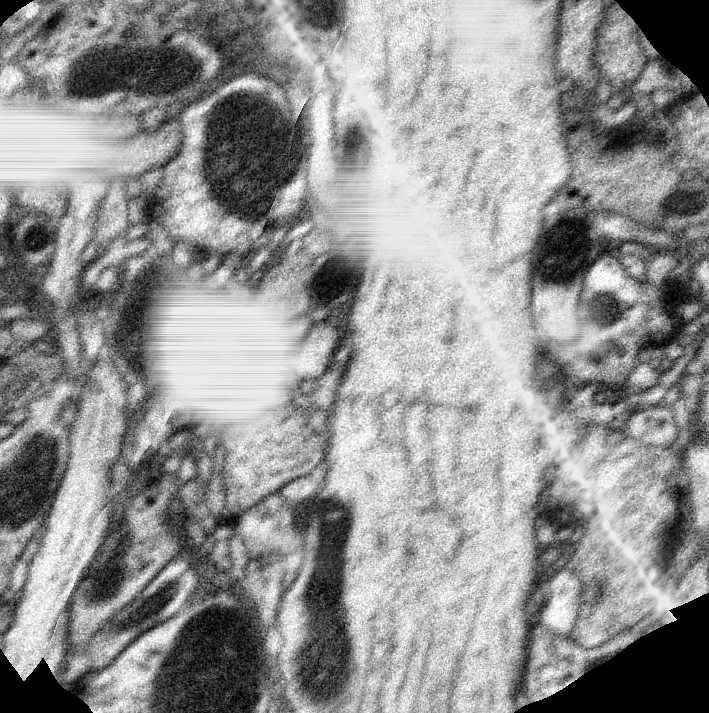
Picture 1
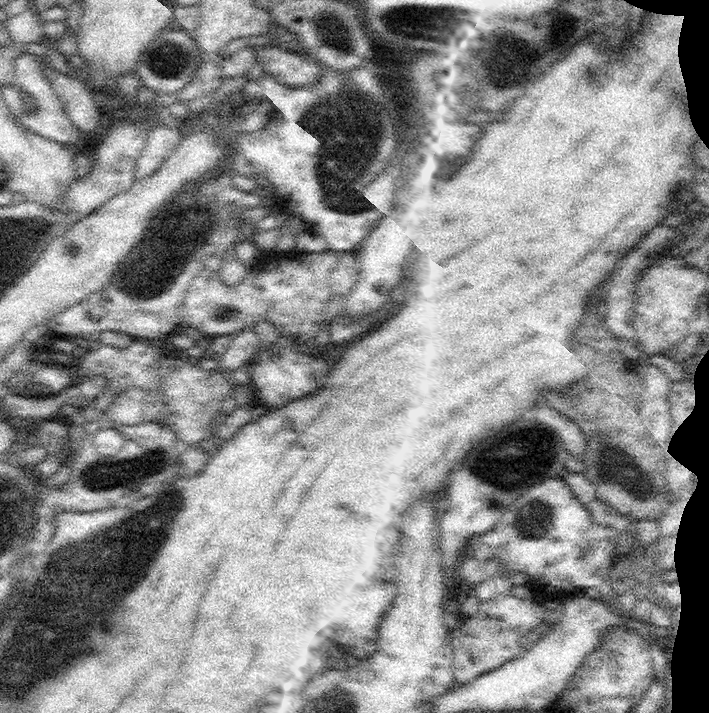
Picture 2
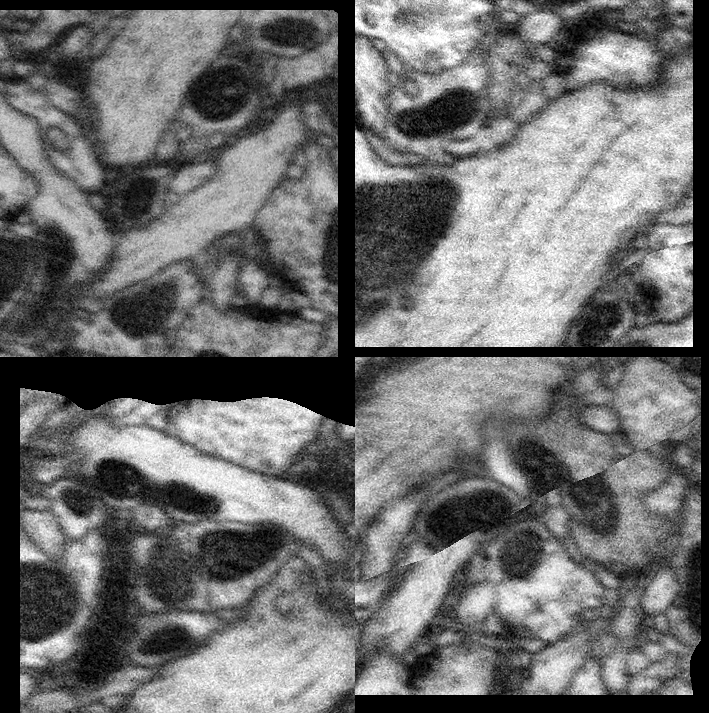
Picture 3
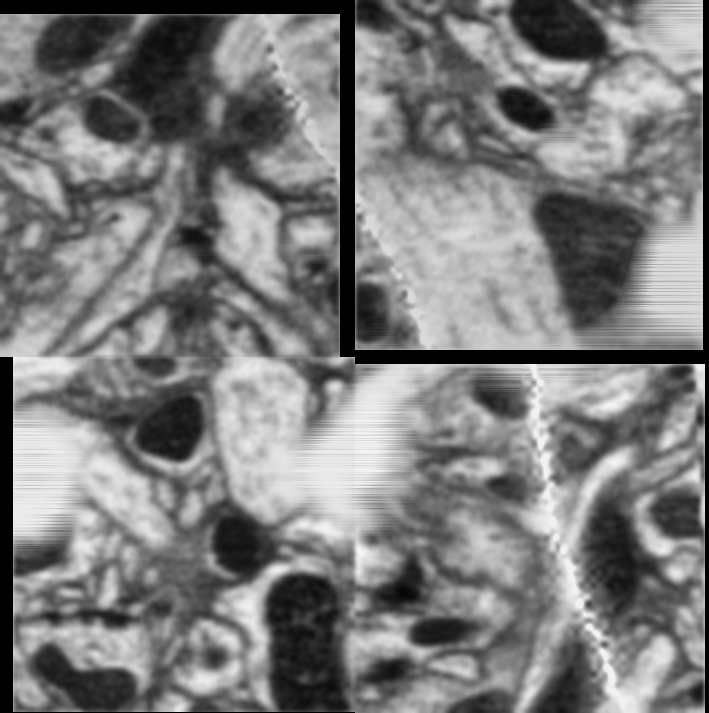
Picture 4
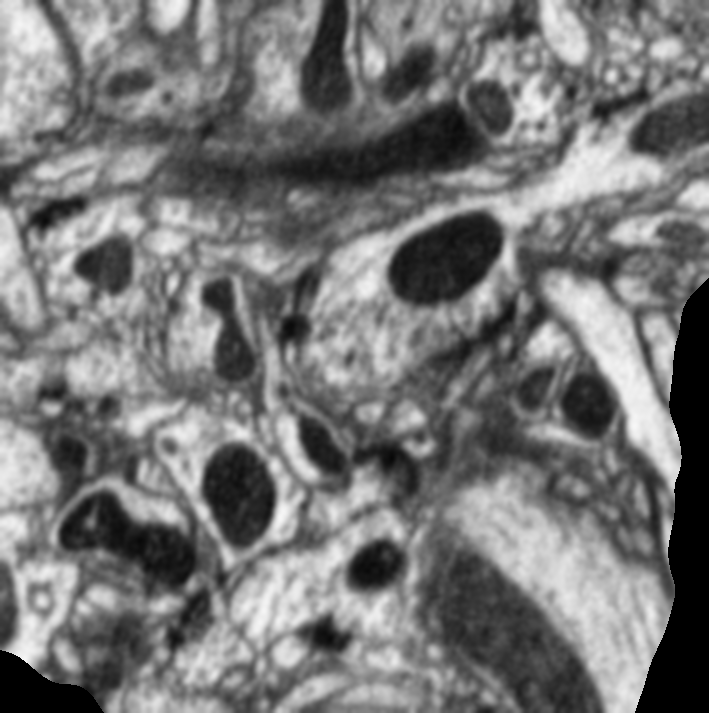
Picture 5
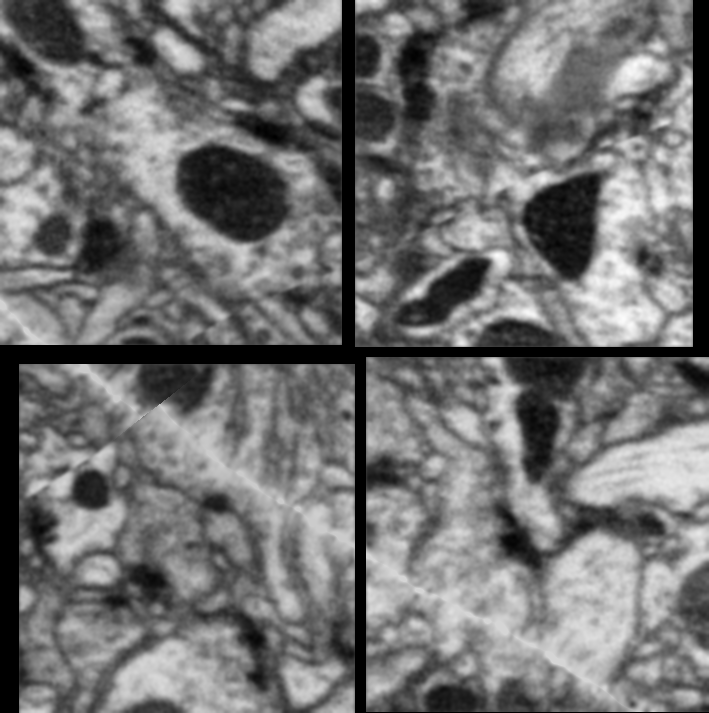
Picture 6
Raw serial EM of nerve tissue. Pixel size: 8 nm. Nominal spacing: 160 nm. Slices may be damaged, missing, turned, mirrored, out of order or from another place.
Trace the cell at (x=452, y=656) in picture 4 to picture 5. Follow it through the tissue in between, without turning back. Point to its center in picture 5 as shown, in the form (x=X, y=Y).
(x=375, y=58)

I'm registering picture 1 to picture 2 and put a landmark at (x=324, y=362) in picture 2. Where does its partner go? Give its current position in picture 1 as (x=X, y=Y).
(x=357, y=316)

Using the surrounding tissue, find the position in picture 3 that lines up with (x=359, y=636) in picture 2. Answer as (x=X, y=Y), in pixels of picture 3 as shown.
(x=669, y=292)

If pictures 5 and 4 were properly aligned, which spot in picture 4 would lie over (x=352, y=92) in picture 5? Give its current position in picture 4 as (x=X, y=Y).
(x=514, y=668)

